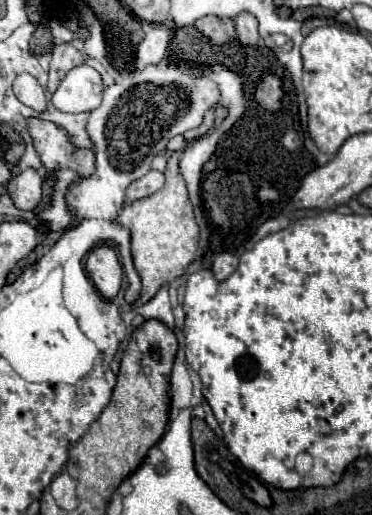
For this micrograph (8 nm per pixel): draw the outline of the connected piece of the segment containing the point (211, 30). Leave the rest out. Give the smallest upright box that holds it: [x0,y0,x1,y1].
[195,16,235,44]

